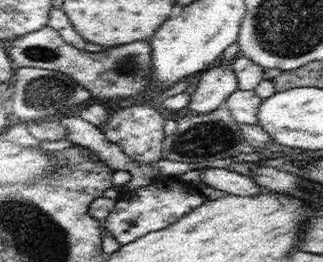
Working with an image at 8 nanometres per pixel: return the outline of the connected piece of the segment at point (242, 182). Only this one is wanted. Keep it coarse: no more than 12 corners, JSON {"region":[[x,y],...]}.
{"region":[[204,168],[206,185],[232,195],[260,191],[251,176],[228,168]]}

